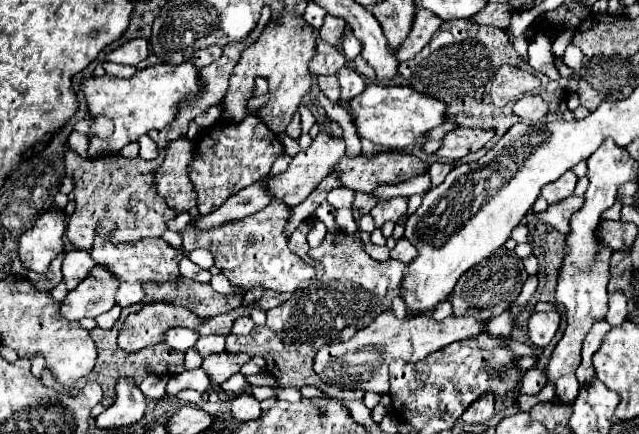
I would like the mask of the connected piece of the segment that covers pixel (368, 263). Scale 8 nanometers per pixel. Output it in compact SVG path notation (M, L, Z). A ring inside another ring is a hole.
M329 232L325 240L317 246L311 248L309 254L317 258L325 274L305 286L303 290L295 290L293 298L289 302L279 304L277 308L267 310L267 320L263 326L255 326L247 336L227 336L227 350L233 354L247 354L247 356L263 356L267 362L267 372L277 380L279 388L303 388L303 386L315 386L327 394L329 386L323 384L319 378L313 374L313 356L319 352L321 346L333 344L333 342L347 342L357 330L365 328L375 316L391 308L391 300L399 296L401 292L401 280L403 280L403 268L405 264L399 264L397 260L387 260L387 262L375 262L363 248L359 232L345 234L345 232Z

